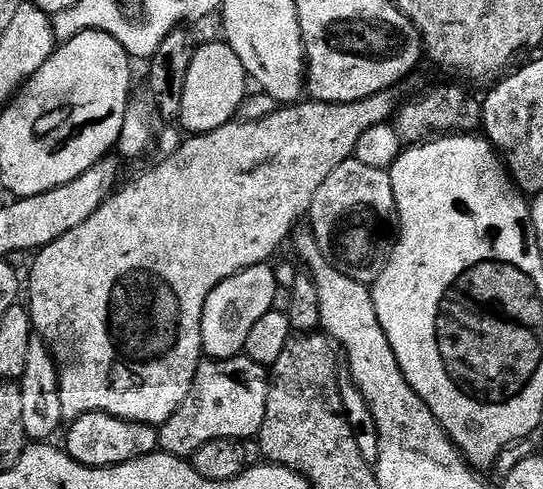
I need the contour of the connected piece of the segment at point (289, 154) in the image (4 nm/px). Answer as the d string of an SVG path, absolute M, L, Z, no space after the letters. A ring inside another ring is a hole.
M394 90L373 93L373 97L365 97L352 103L316 103L300 101L280 106L269 117L250 121L232 121L221 129L213 129L204 135L191 135L184 138L177 153L160 158L159 164L152 171L147 171L136 183L128 187L120 186L108 199L85 221L77 225L65 237L57 237L49 245L42 247L34 256L35 264L30 264L31 271L31 303L29 310L38 338L46 343L51 356L55 358L55 367L59 370L59 388L61 389L61 409L64 420L70 421L85 413L109 413L113 417L121 417L138 423L161 425L181 409L181 401L189 397L195 374L205 356L203 353L203 334L201 321L205 313L205 301L221 281L233 277L250 267L271 261L275 250L283 242L292 238L293 232L300 226L299 218L306 216L311 210L313 197L317 197L317 189L345 160L354 156L357 141L361 141L361 133L369 133L375 125L391 123L395 118L397 102Z

